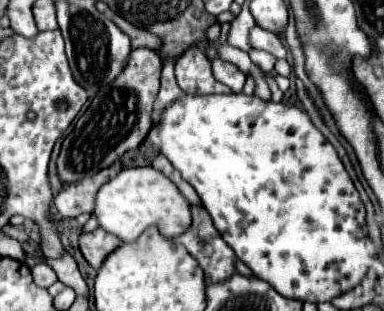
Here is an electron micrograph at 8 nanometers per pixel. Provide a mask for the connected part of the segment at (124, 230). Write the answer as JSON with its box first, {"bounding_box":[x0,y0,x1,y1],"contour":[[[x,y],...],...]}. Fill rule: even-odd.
{"bounding_box":[94,166,190,242],"contour":[[[140,166],[120,170],[98,190],[94,216],[102,230],[114,234],[122,242],[134,242],[148,226],[158,226],[160,234],[172,238],[190,226],[190,204],[162,172],[152,166]]]}

